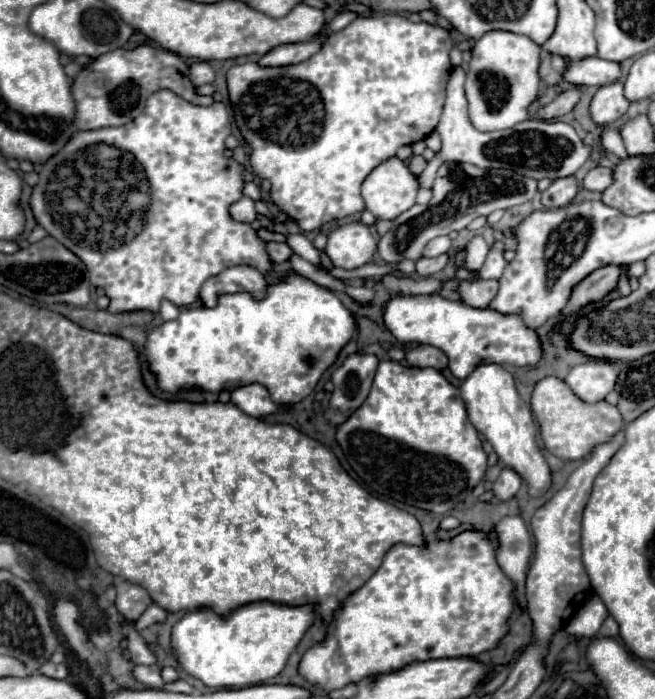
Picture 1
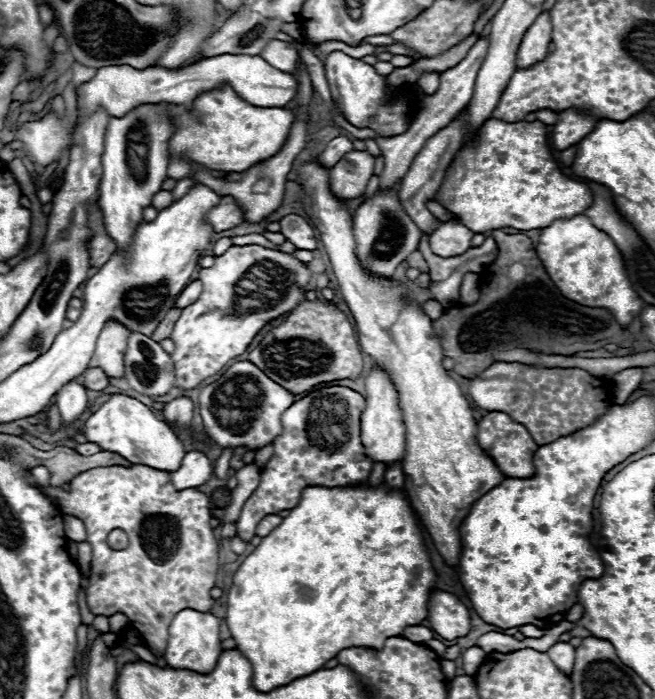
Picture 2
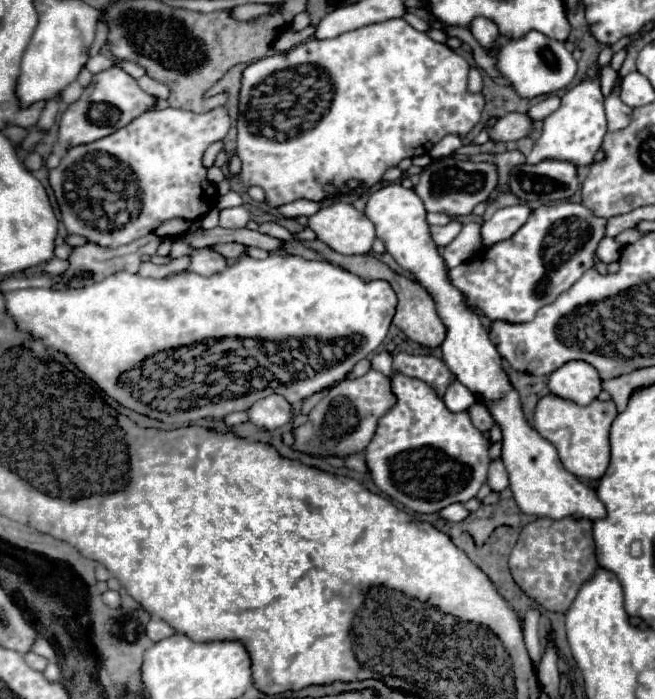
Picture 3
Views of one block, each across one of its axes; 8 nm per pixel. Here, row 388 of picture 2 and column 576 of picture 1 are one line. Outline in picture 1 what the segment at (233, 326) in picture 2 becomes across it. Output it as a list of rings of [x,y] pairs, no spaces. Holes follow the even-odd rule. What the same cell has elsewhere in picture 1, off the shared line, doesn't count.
[[[572,176],[570,178],[558,178],[542,192],[542,204],[544,204],[544,208],[550,208],[550,210],[566,206],[574,200],[576,190],[578,190],[578,184]]]

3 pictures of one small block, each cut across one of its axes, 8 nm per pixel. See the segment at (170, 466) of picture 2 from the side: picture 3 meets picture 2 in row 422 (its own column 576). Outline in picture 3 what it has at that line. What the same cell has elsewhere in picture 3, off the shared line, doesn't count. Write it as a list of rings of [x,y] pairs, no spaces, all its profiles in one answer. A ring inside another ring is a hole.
[[[592,64],[586,78],[562,96],[562,104],[556,112],[544,118],[542,134],[534,140],[534,148],[526,162],[538,164],[542,160],[554,158],[572,162],[574,166],[588,166],[594,162],[594,154],[600,150],[606,136],[606,116],[604,116],[604,96],[600,90],[600,66]]]

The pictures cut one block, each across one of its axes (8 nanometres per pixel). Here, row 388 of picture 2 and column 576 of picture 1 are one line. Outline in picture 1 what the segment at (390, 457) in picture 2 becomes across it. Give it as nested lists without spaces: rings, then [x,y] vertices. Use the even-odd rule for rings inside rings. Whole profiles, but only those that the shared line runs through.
[[[586,362],[574,366],[564,382],[572,388],[572,392],[584,402],[600,402],[616,384],[616,368],[612,364],[596,364]]]

